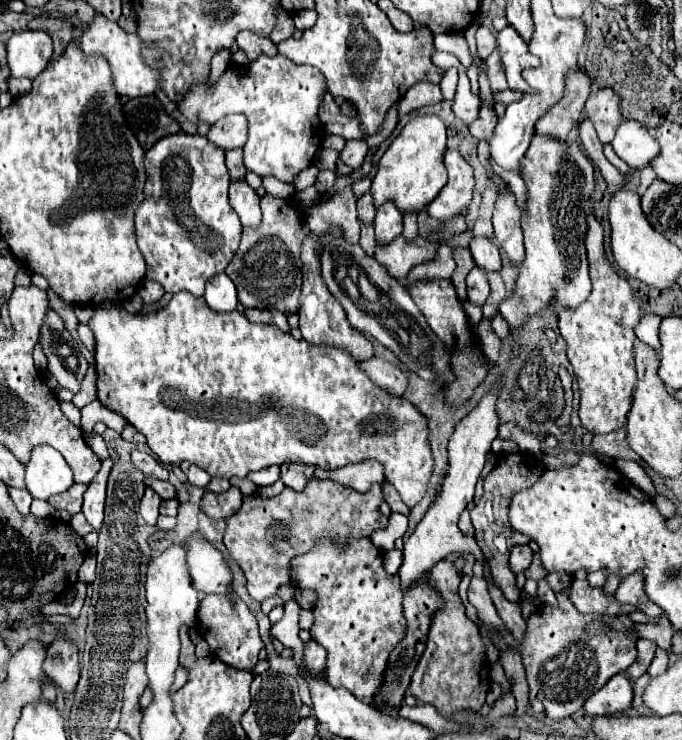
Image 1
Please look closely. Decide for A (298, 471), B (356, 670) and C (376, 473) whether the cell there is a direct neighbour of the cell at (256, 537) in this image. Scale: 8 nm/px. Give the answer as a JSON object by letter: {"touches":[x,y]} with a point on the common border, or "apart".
{"A":{"touches":[300,490]},"B":{"touches":[314,544]},"C":{"touches":[347,486]}}

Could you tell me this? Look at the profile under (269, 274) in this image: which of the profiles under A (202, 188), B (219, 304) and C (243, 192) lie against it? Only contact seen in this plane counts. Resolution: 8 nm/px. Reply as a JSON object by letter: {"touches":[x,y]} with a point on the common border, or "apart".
{"A":{"touches":[235,251]},"B":{"touches":[233,284]},"C":{"touches":[260,217]}}

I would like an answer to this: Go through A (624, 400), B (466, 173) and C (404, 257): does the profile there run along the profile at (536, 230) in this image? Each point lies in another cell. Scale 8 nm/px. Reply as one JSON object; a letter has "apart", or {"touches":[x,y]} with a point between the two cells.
{"A":{"touches":[588,266]},"B":"apart","C":"apart"}

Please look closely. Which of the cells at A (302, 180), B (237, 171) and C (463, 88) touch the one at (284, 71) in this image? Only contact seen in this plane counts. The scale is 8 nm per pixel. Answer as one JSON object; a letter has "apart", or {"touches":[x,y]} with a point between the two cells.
{"A":{"touches":[301,171]},"B":{"touches":[243,160]},"C":"apart"}

